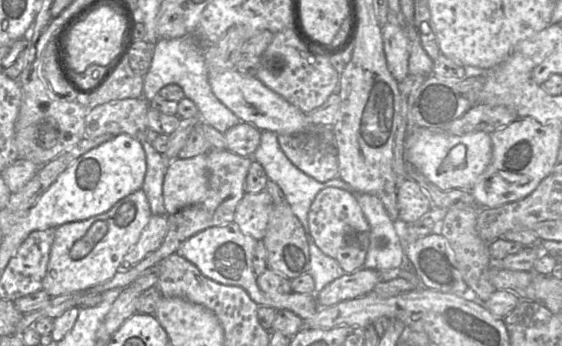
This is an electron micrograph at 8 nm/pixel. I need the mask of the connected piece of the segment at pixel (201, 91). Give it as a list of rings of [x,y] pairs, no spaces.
[[[192,34],[174,39],[159,39],[154,46],[150,68],[144,76],[142,97],[151,101],[166,85],[177,84],[182,88],[185,98],[191,99],[197,106],[201,115],[201,123],[209,124],[217,131],[224,133],[242,121],[214,95],[209,84],[208,75],[209,70],[203,51],[195,39],[192,38]]]

